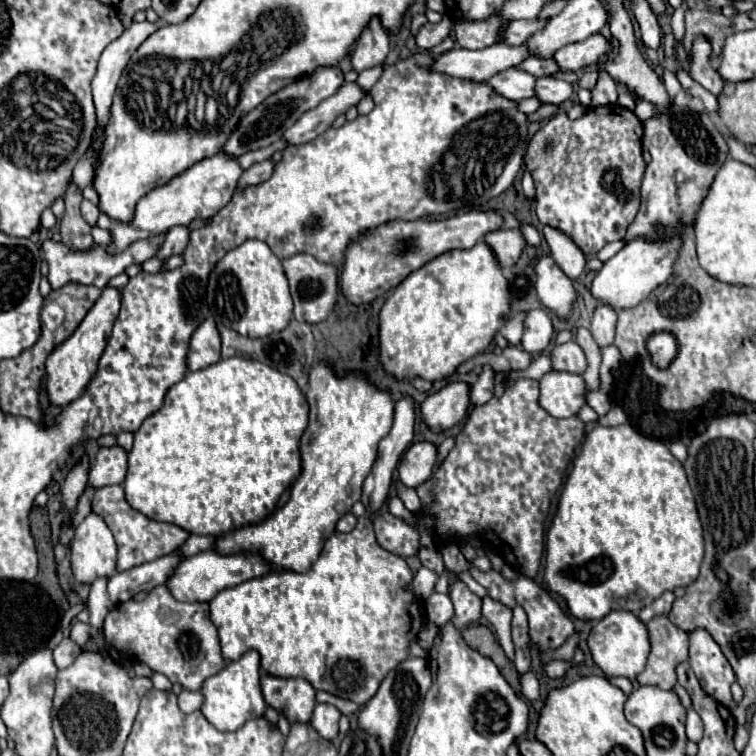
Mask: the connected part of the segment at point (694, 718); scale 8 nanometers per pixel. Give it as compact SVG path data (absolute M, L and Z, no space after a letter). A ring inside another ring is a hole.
M695 710L687 712L687 738L695 744L703 738L703 722Z

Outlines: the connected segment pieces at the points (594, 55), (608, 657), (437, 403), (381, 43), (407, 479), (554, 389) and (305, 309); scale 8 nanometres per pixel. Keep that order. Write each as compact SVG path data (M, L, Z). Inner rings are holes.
M593 34L583 42L573 42L555 52L553 60L563 72L579 72L581 68L595 64L597 58L611 54L611 44L601 36Z
M613 610L611 614L595 622L587 644L595 664L607 676L625 676L629 680L633 680L645 668L649 648L651 648L647 626L633 612L627 612L627 610Z
M449 382L439 392L425 398L421 404L421 416L433 432L443 432L459 424L469 408L469 384Z
M373 18L357 40L357 48L351 56L351 66L355 72L379 66L389 54L389 36L383 30L379 18Z
M415 442L401 456L399 480L409 488L417 488L431 476L435 464L437 464L437 446L431 442Z
M551 370L541 378L539 404L555 418L569 418L587 402L587 392L589 390L581 374L561 374Z
M295 254L291 258L283 260L285 274L289 278L291 286L291 296L295 302L295 320L307 322L307 324L317 324L323 322L329 312L335 306L337 294L339 294L339 270L333 264L323 264L315 260L311 254Z

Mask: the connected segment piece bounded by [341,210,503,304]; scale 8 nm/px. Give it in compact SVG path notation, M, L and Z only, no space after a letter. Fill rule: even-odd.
M473 210L451 216L447 220L393 220L369 230L363 240L351 242L345 252L345 266L341 272L343 294L351 304L371 302L393 290L405 276L419 270L433 258L455 248L473 248L485 234L499 230L503 216L495 210Z

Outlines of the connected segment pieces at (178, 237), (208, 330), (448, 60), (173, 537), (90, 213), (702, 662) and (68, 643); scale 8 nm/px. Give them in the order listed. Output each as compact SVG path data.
M175 226L171 228L167 234L165 234L165 240L163 240L163 246L157 250L157 258L165 260L173 254L181 254L185 250L189 242L189 228L187 226Z
M207 318L191 336L189 370L201 370L221 360L221 336L215 318Z
M497 42L481 50L453 48L441 54L439 58L435 58L431 64L431 70L447 76L455 76L455 78L483 82L501 70L517 66L527 56L529 56L529 50L525 48L525 44L507 46Z
M121 484L115 486L103 486L99 490L95 490L93 496L93 504L91 508L105 520L105 524L109 526L109 530L115 536L117 548L119 548L119 558L117 558L117 570L129 570L133 566L145 564L145 562L153 562L161 556L173 554L177 552L185 540L189 538L189 532L175 526L175 524L165 524L165 522L155 522L151 518L147 518L145 514L141 514L139 510L131 508L125 500L125 490Z
M83 200L81 202L81 216L85 218L85 222L89 226L95 226L97 224L97 218L99 218L99 208L95 204L91 204L89 200Z
M693 630L689 634L689 664L701 682L701 688L717 698L717 702L735 708L729 686L735 682L735 674L723 656L719 644L707 630Z
M63 638L61 644L53 650L53 660L57 664L57 668L67 668L77 656L79 656L81 648L71 640L71 638Z

